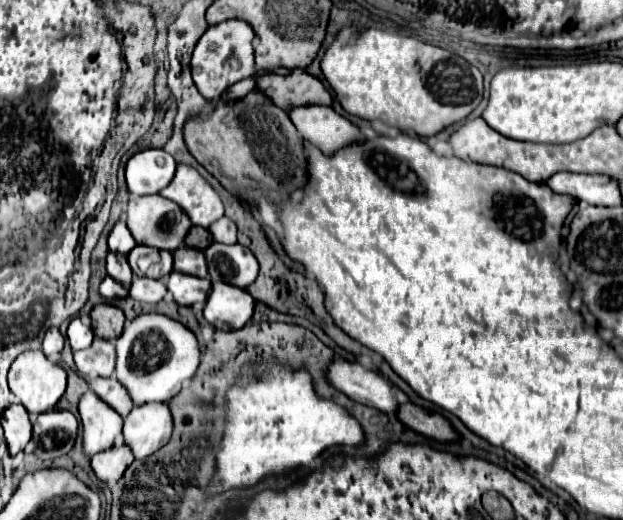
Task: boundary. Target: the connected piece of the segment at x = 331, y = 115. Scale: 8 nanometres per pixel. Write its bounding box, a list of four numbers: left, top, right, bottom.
[288,106,364,154]

